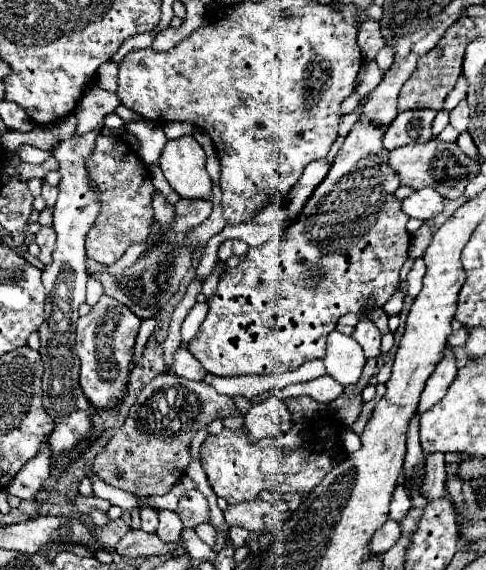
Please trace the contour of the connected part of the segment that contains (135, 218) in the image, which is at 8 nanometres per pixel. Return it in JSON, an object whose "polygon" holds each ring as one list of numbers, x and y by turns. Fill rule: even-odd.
{"polygon":[[99,135,93,155,87,161,91,185,93,189,99,189,101,201,99,217,87,235,87,257,103,265,113,265,115,261,119,261,129,245,147,239,147,235,151,233,151,197,155,187,149,179,145,163,131,149,133,147,123,137]]}

